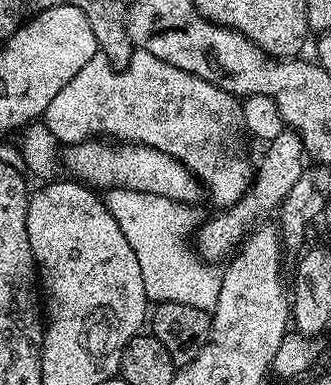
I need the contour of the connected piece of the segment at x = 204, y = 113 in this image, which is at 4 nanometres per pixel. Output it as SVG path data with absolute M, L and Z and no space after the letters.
M132 51L129 58L129 66L124 68L114 68L109 62L109 58L102 54L97 54L93 58L89 58L89 62L85 62L85 66L81 66L81 70L77 70L77 74L73 74L73 78L69 78L69 82L65 82L65 86L61 86L61 91L55 95L53 102L49 102L47 109L43 111L41 123L49 130L49 134L53 134L53 138L60 145L79 144L83 140L93 140L96 138L110 138L115 142L126 142L129 144L143 144L146 148L159 150L165 154L179 160L188 168L192 174L199 180L200 185L211 195L211 200L216 204L216 209L226 210L234 206L247 192L253 180L253 160L247 157L247 140L243 137L243 124L256 136L260 142L266 142L277 138L277 134L285 131L285 125L281 118L281 110L277 108L277 102L273 102L273 98L267 98L265 94L253 94L246 97L241 103L240 97L231 95L230 92L221 90L216 86L215 81L206 80L205 78L197 78L193 74L189 74L185 70L177 70L177 66L169 66L169 62L161 62L161 58L153 58L153 54Z

